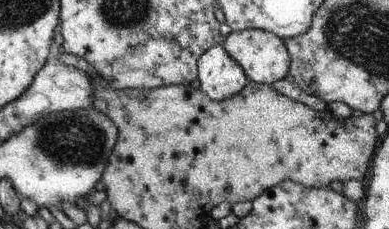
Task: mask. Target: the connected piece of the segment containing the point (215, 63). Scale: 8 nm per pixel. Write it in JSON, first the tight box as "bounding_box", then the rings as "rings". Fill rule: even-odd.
{"bounding_box":[198,44,247,101],"rings":[[[219,44],[202,56],[198,63],[198,79],[201,92],[217,101],[234,97],[247,86],[241,65]]]}

